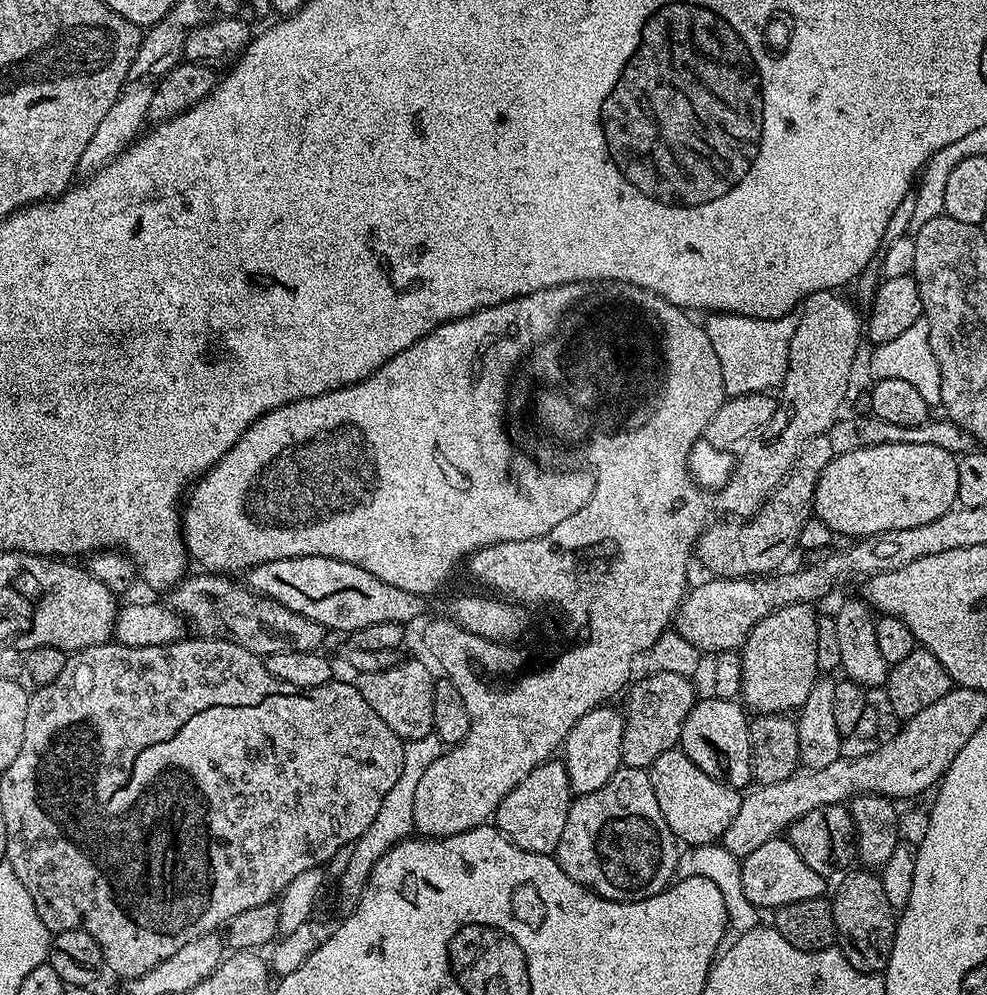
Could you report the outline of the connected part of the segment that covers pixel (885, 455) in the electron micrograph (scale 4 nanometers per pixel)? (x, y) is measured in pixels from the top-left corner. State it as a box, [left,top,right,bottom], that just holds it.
[812,444,958,538]

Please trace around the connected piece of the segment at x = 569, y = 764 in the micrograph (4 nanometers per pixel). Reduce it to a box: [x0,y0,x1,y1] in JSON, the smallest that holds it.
[562,706,622,796]

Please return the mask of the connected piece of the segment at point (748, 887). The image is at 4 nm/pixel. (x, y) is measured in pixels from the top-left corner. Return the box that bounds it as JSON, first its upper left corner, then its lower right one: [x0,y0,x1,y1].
[740,838,825,910]

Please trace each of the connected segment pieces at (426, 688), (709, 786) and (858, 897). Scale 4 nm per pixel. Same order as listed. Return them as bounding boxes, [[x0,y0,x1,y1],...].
[[355,659,436,741],[647,750,741,845],[831,870,898,974]]

